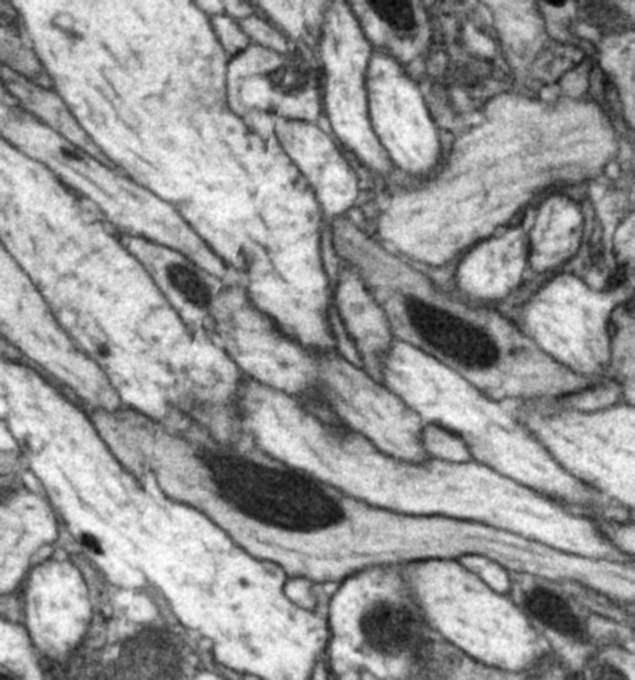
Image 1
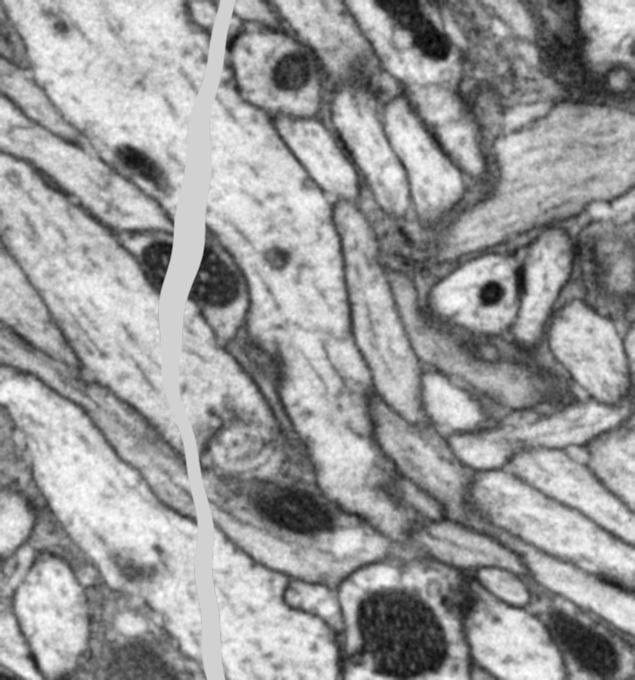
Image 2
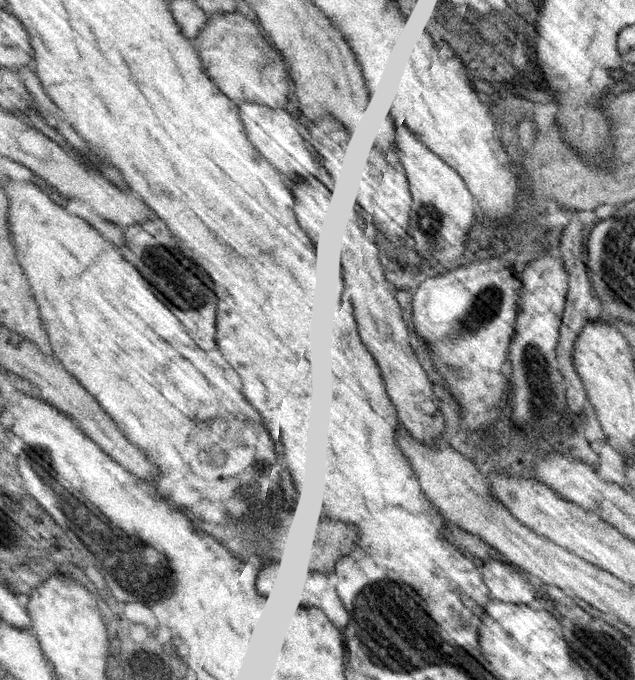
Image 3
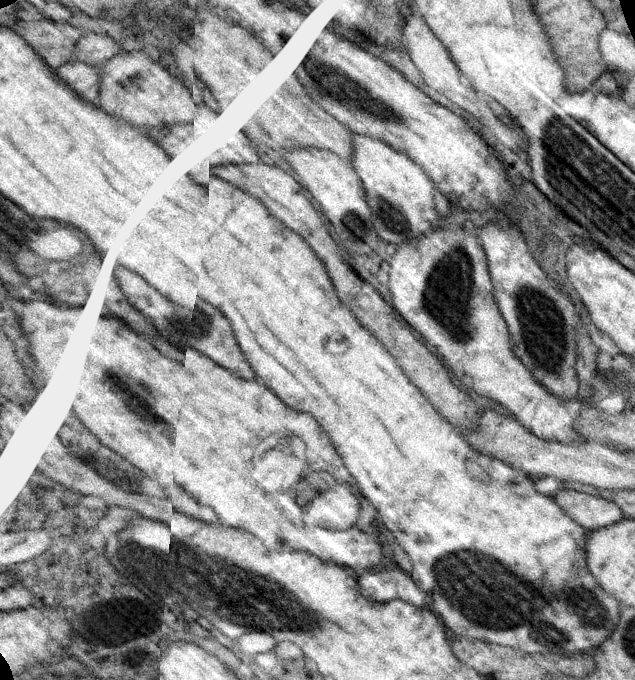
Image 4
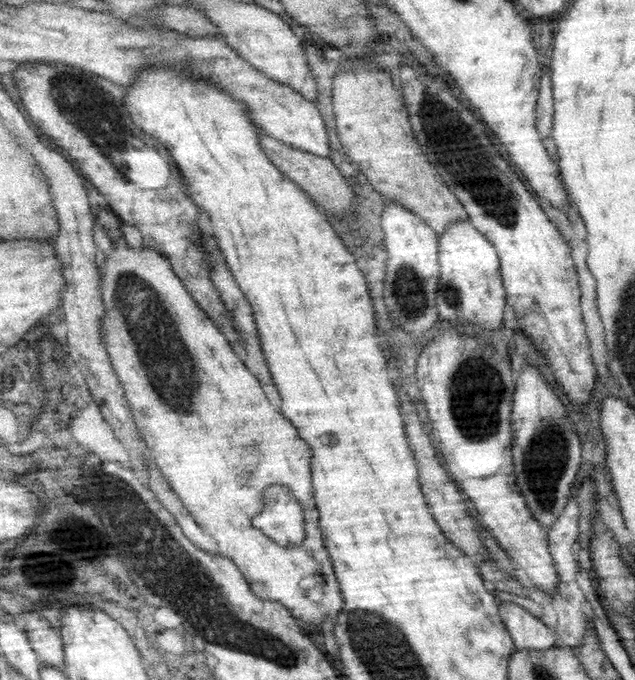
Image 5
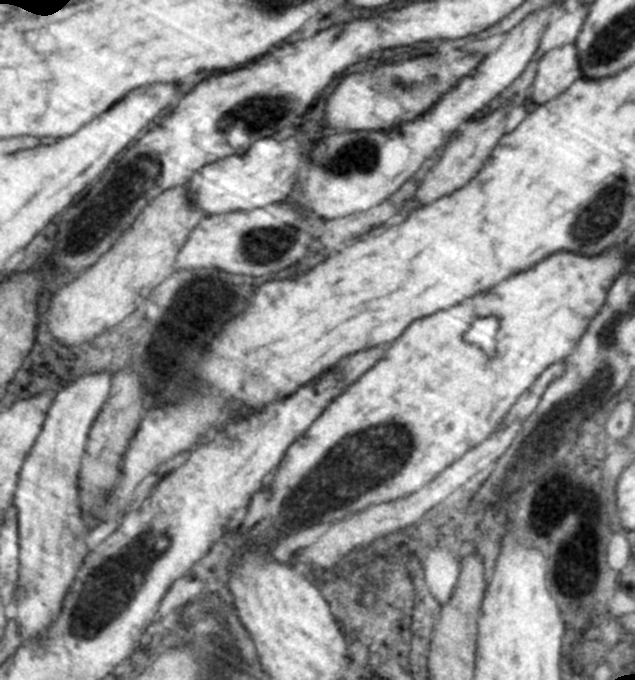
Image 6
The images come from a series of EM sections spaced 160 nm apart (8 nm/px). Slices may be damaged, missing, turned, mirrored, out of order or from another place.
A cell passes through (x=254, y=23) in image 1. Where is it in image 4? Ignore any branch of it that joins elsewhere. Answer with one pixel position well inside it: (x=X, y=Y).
(x=95, y=49)

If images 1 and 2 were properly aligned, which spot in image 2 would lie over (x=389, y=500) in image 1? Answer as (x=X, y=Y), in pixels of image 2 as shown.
(x=398, y=510)

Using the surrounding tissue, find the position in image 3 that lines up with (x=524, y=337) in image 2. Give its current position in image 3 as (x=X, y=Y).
(x=528, y=334)

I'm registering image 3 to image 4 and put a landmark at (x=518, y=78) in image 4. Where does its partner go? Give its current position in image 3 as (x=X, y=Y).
(x=598, y=159)

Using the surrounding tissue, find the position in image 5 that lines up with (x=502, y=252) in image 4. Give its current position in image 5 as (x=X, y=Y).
(x=537, y=355)

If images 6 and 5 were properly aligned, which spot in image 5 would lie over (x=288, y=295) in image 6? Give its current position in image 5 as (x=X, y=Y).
(x=356, y=331)

